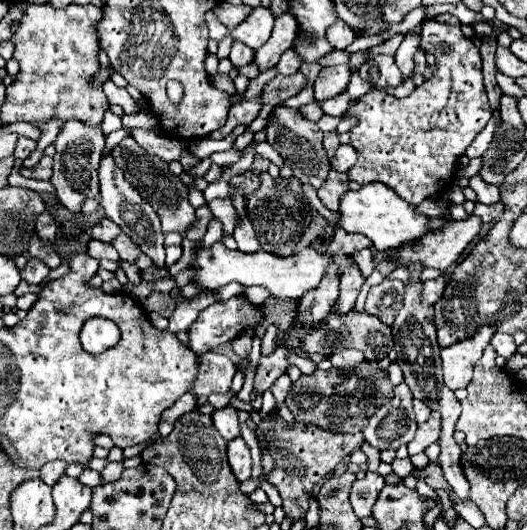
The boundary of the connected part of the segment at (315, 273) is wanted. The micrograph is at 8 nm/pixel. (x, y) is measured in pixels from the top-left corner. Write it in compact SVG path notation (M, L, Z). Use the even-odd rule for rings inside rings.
M217 241L209 247L197 243L197 255L195 255L193 263L189 265L189 269L193 271L191 281L201 289L219 289L231 281L237 281L245 287L251 287L251 285L267 287L271 291L271 297L301 299L303 293L317 287L317 283L321 283L321 279L325 277L325 267L331 261L335 261L341 267L341 271L345 271L345 267L349 267L349 263L355 263L351 257L345 257L345 255L337 255L337 259L329 259L329 255L319 253L313 247L305 247L303 251L289 255L289 257L277 257L277 255L271 255L265 251L247 255L241 251L227 249L221 241Z

